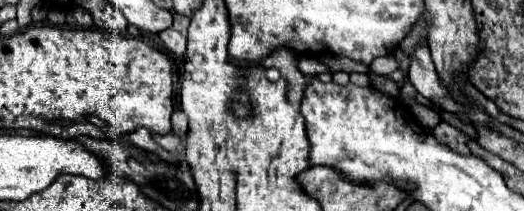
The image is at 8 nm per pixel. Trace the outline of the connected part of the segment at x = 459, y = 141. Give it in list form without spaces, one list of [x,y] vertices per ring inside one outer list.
[[[442,121],[432,133],[434,133],[434,137],[436,137],[440,143],[444,143],[446,147],[450,147],[452,151],[456,151],[456,153],[460,153],[460,155],[470,155],[470,149],[468,149],[468,145],[466,145],[468,135],[462,133],[462,131],[458,131],[458,129],[452,127],[450,123]]]

